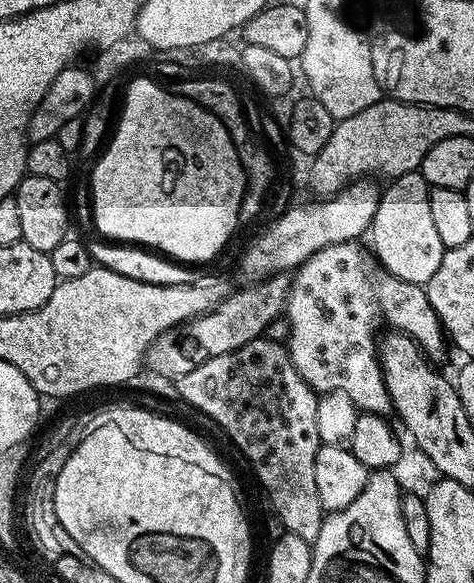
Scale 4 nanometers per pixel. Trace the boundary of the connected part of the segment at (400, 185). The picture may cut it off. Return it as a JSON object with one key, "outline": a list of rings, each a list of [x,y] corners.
{"outline":[[[412,172],[386,183],[379,195],[377,212],[371,221],[369,239],[374,257],[393,276],[409,280],[409,284],[426,287],[428,280],[437,272],[443,259],[445,247],[437,237],[437,231],[431,219],[429,196],[432,187],[428,186],[422,173]]]}

